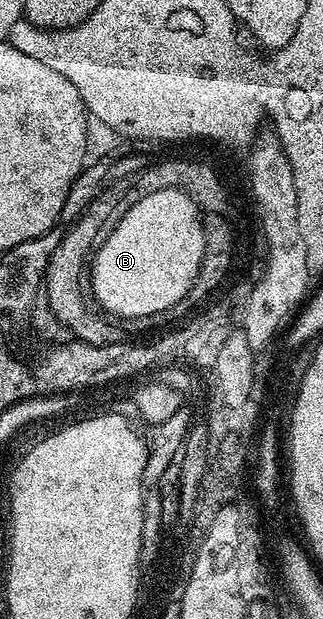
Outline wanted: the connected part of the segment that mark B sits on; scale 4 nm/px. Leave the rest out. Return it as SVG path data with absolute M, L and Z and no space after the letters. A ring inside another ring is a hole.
M182 189L155 191L139 199L100 242L91 261L92 300L114 318L156 318L187 295L204 258L205 222L196 203Z

